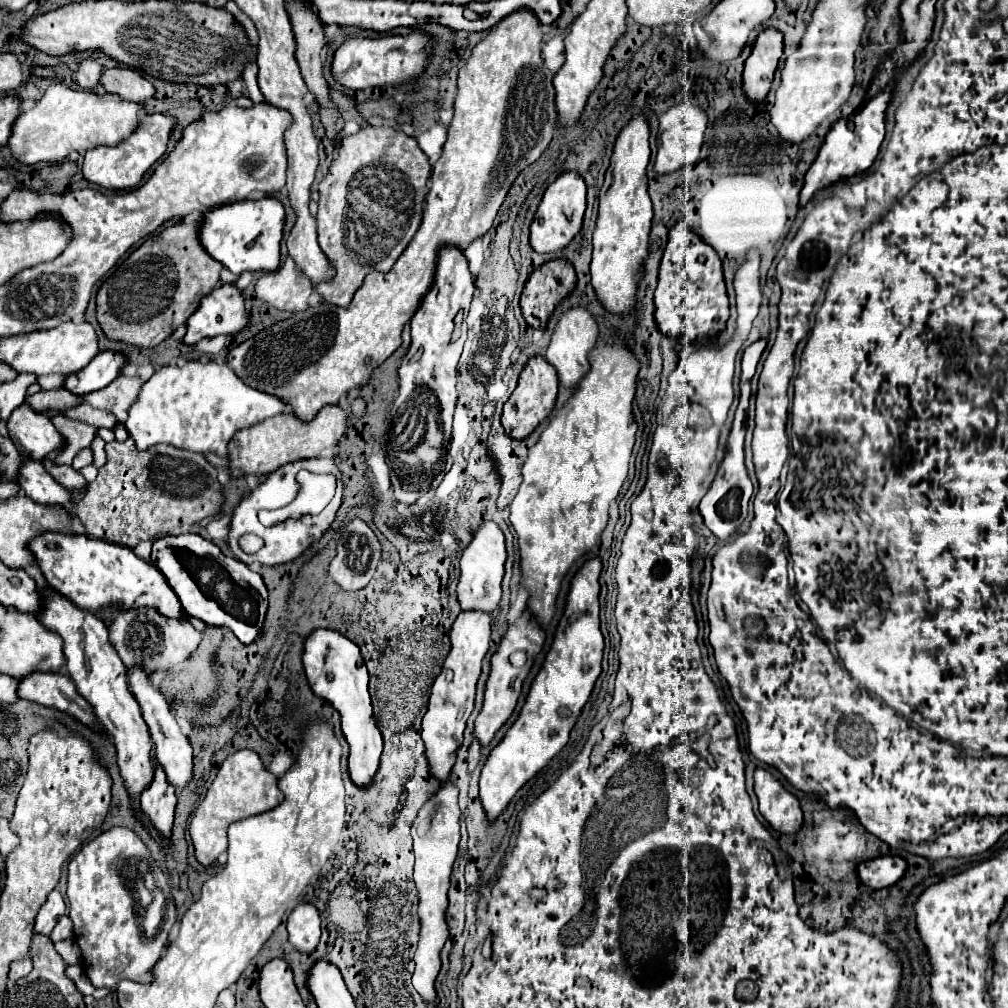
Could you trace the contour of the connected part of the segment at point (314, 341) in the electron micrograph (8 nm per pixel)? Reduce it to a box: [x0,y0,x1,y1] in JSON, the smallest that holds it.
[228,8,556,420]

